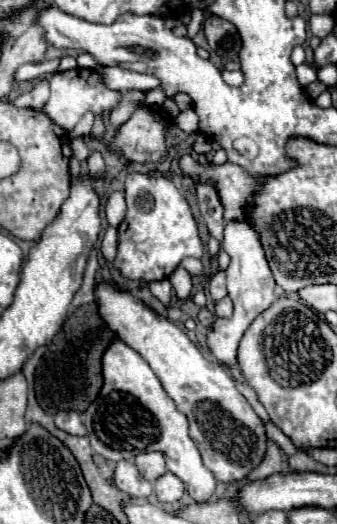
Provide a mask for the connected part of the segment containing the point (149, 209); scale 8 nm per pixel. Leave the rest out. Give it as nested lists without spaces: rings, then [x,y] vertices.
[[[130,173],[124,183],[126,189],[126,217],[118,227],[118,253],[112,265],[120,271],[126,279],[140,279],[146,283],[168,279],[172,271],[180,265],[186,257],[202,257],[202,241],[198,237],[196,221],[192,217],[192,211],[186,203],[186,199],[180,195],[176,185],[166,177],[150,177],[142,173]]]

